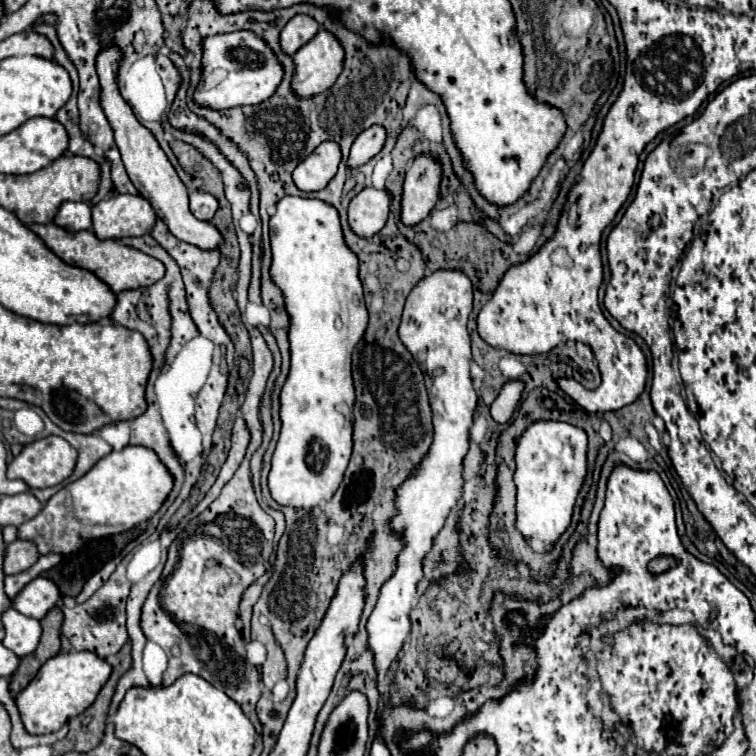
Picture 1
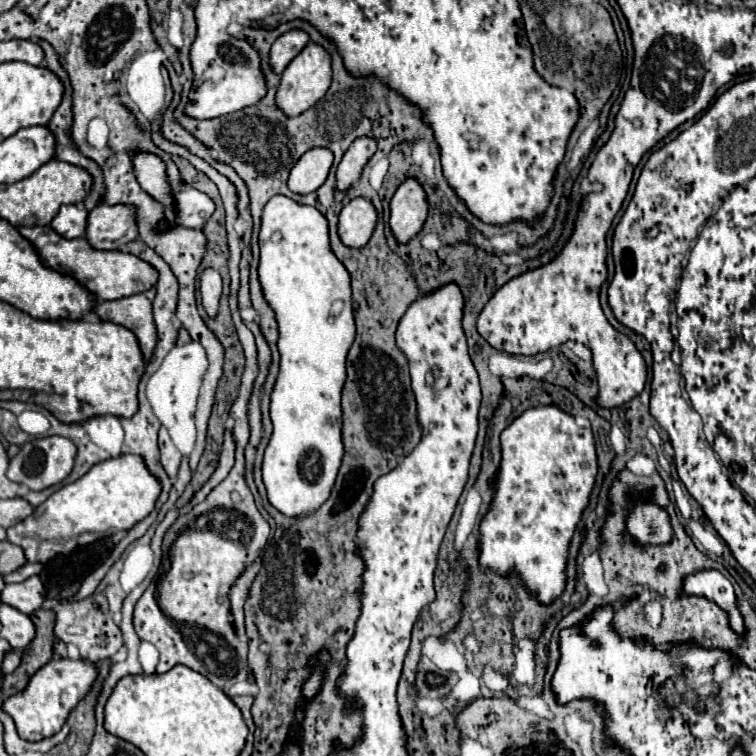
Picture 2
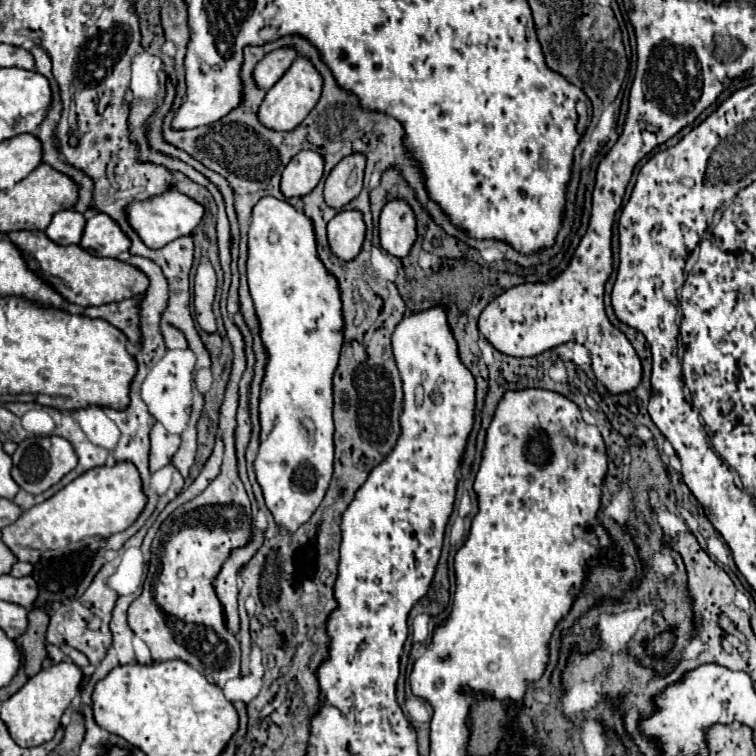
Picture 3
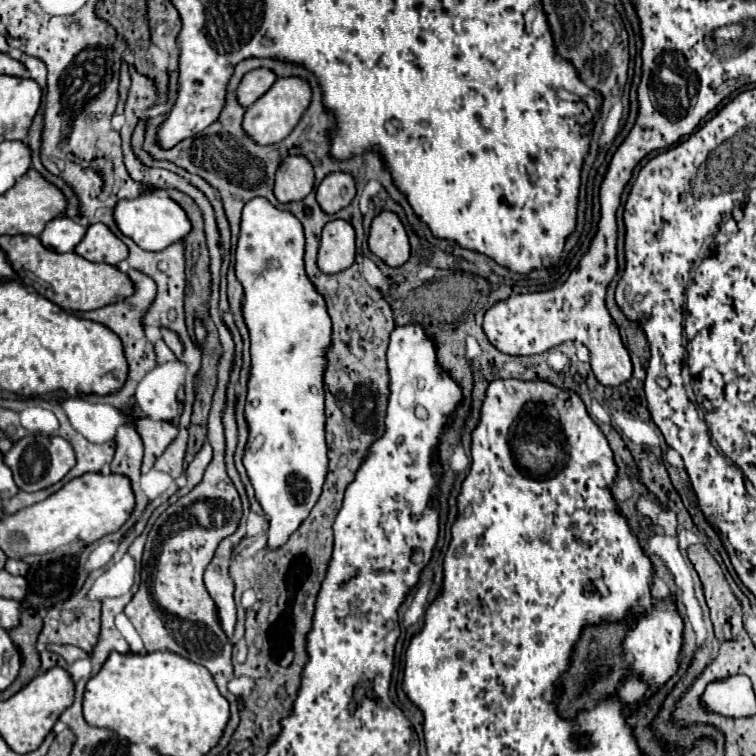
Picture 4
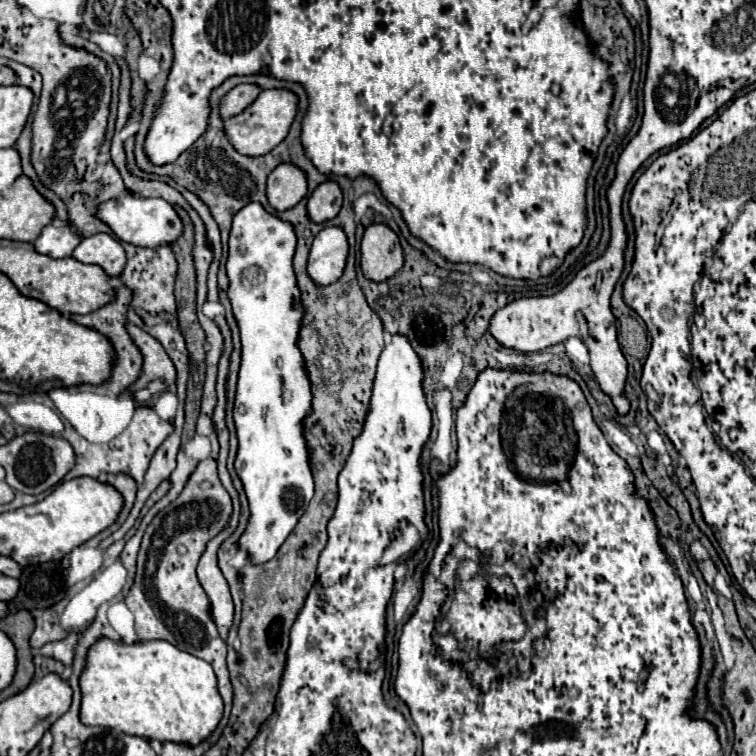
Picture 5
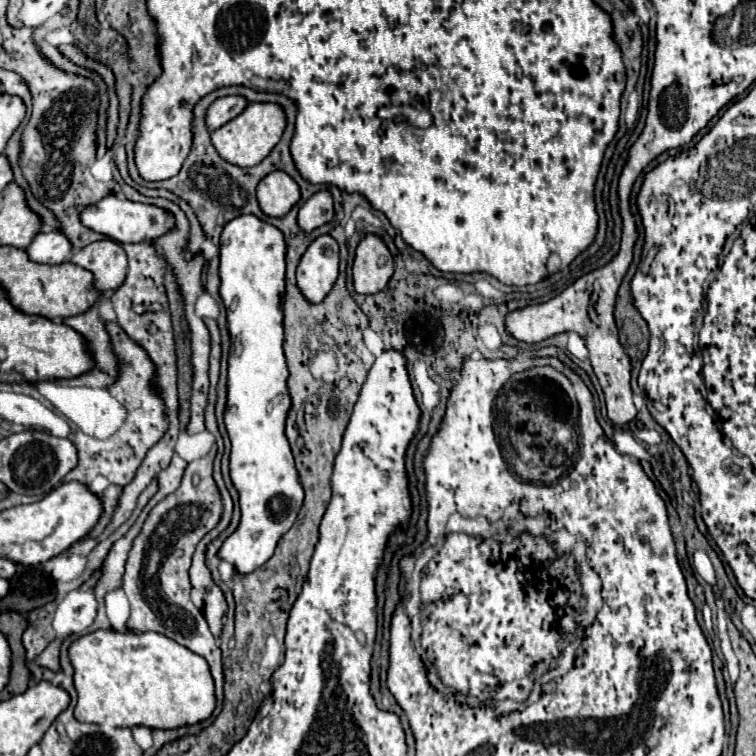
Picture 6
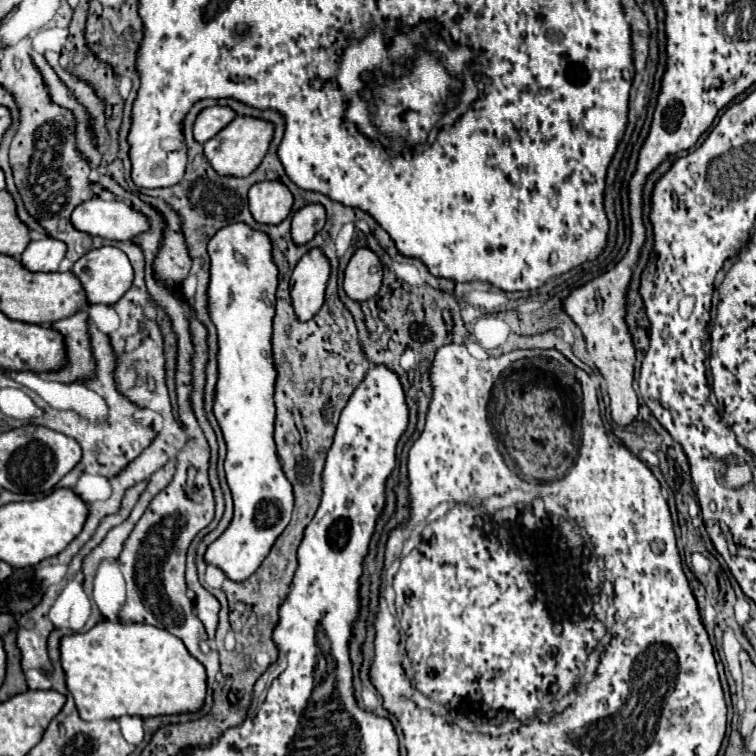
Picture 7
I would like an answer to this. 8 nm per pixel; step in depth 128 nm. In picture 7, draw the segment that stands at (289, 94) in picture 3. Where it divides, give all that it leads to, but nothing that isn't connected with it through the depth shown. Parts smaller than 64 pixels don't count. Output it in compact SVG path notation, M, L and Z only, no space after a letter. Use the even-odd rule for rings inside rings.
M236 116L226 128L222 128L214 138L204 142L204 154L212 168L222 176L248 176L258 168L268 152L274 136L274 124L254 116Z

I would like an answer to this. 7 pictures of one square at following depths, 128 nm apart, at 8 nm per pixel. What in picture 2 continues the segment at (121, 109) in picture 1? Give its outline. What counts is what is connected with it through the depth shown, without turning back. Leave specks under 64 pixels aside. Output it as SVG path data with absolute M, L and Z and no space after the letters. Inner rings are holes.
M138 150L132 154L132 166L138 184L154 200L160 200L160 204L164 204L164 212L172 216L176 212L176 200L172 188L168 188L168 174L166 174L164 160L152 152Z

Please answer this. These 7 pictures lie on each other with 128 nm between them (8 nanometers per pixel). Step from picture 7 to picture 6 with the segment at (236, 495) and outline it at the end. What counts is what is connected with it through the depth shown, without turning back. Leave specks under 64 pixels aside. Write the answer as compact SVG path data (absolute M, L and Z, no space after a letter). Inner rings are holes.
M254 214L238 216L224 226L220 236L220 296L228 312L228 328L232 336L232 352L228 358L228 404L224 412L224 424L232 442L230 454L230 478L240 494L242 520L238 530L228 536L218 552L222 560L236 566L236 572L248 574L260 568L272 558L278 540L292 528L298 510L304 502L304 488L300 488L300 474L292 460L288 438L284 436L284 424L292 398L288 396L288 366L284 356L284 312L282 294L286 290L286 244L284 234L260 220Z

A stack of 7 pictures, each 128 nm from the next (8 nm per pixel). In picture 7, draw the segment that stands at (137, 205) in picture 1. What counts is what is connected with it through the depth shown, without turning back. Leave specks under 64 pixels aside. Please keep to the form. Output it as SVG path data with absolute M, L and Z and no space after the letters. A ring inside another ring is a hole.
M114 246L90 250L74 262L72 272L80 278L90 304L114 304L134 278L128 256Z

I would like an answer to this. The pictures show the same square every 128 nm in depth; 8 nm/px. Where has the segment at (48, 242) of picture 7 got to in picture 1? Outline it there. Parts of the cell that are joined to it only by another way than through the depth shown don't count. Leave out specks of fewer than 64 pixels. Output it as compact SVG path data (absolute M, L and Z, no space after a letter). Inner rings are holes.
M64 202L60 206L54 222L68 232L90 230L92 228L92 210L86 202Z

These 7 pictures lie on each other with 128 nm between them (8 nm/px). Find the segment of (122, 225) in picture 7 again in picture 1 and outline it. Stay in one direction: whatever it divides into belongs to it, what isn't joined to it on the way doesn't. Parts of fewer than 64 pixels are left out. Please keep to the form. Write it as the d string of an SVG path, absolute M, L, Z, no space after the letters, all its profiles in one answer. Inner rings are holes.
M192 190L190 192L190 210L198 220L212 220L216 210L218 210L218 202L208 192Z

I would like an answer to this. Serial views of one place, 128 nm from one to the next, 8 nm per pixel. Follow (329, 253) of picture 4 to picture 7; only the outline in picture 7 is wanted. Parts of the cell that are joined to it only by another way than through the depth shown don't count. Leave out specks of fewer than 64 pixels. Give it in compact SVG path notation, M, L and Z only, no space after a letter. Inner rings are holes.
M322 248L308 250L296 264L290 280L292 304L300 320L310 320L322 308L328 278L330 262Z

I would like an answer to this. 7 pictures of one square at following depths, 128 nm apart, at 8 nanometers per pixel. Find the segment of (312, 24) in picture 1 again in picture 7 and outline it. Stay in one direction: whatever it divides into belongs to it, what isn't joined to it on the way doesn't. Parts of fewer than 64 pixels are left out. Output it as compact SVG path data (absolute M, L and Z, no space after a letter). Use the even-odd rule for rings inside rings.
M212 106L198 114L194 122L194 138L198 142L206 142L216 136L224 126L228 126L236 118L236 112L230 106Z

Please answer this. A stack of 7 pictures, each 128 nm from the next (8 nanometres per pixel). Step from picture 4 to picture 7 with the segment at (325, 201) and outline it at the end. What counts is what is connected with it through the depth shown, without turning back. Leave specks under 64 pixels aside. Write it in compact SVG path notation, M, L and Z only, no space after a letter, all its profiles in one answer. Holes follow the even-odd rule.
M306 204L292 218L292 238L296 244L306 244L326 224L326 208L322 204Z

